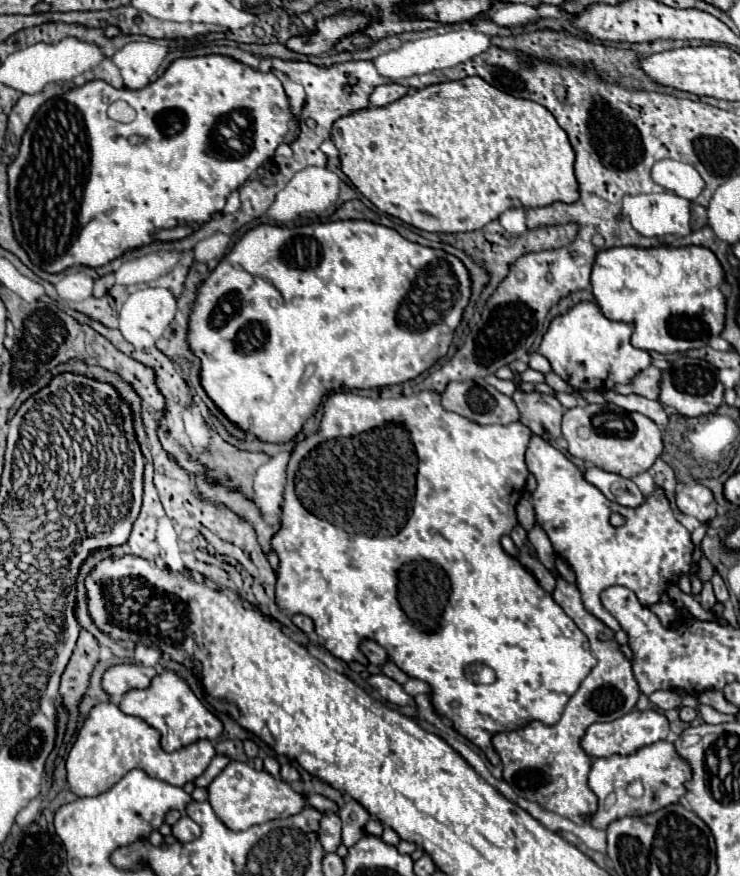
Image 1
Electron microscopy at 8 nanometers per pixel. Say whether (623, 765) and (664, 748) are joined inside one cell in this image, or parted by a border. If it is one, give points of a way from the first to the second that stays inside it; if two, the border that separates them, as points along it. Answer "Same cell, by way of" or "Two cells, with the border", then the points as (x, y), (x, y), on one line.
Same cell, by way of (643, 761)

